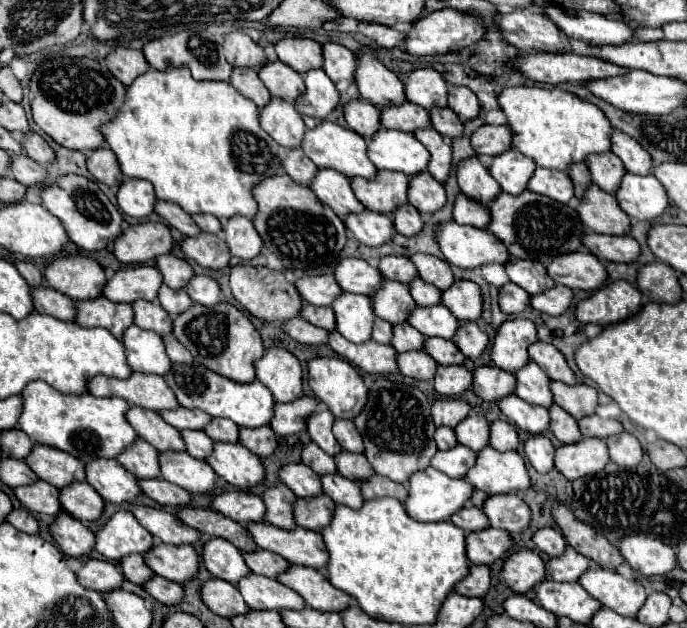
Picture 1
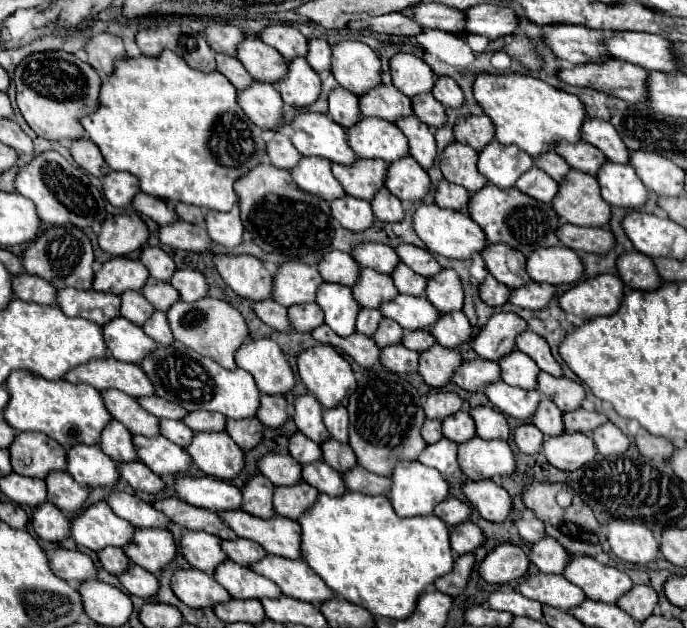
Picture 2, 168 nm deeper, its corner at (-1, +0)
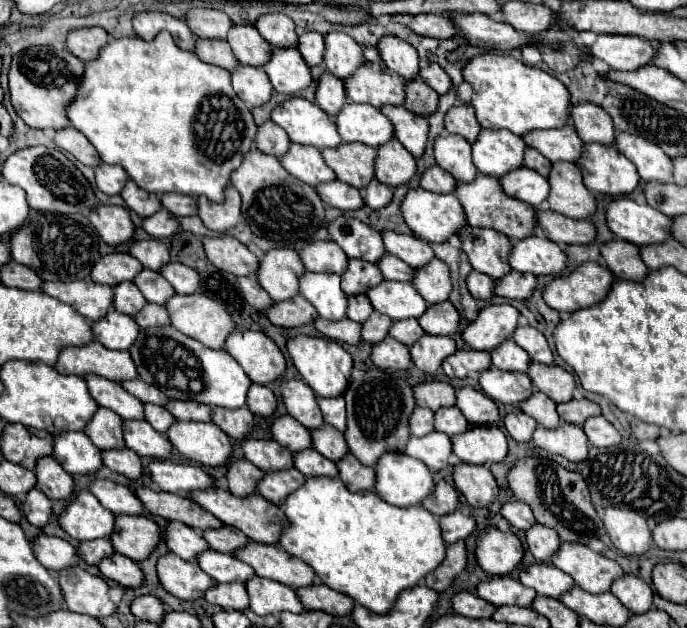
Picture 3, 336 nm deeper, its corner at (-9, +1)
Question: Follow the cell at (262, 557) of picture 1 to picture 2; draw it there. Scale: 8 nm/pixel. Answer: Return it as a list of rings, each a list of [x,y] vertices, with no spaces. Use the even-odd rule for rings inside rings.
[[[236,538],[234,542],[222,542],[222,548],[232,562],[248,568],[266,556],[266,550],[260,544],[242,538]]]

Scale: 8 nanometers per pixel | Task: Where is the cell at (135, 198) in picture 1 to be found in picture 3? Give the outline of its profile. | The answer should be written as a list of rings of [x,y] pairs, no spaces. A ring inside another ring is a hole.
[[[106,163],[96,165],[94,175],[96,175],[96,187],[106,195],[120,195],[122,185],[128,179],[124,169],[118,169],[118,165],[106,165]]]

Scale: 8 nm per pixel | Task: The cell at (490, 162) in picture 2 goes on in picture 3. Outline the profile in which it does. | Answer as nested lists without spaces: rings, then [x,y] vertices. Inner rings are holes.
[[[482,129],[472,143],[472,161],[480,173],[502,177],[508,171],[522,167],[524,149],[522,137],[506,133],[506,129]]]

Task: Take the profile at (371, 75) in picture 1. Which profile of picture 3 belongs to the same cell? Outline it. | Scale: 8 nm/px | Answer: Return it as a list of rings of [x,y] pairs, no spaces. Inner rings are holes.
[[[330,31],[324,35],[324,65],[338,79],[354,73],[360,63],[364,63],[362,47],[342,31]]]

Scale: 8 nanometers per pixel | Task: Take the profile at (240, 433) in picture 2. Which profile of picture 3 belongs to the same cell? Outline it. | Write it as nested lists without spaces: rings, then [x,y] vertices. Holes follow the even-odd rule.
[[[212,407],[210,421],[218,425],[228,437],[242,441],[250,429],[252,429],[252,419],[254,415],[250,409],[240,407],[240,409],[226,409],[226,407]]]

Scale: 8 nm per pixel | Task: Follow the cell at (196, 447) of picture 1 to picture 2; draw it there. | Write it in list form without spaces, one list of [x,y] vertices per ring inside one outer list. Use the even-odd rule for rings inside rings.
[[[160,420],[160,432],[164,438],[172,440],[180,448],[188,448],[194,438],[194,432],[184,422],[174,422],[174,420]]]

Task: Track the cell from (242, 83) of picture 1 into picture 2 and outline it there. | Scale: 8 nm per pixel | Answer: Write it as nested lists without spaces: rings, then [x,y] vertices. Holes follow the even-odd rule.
[[[218,54],[218,70],[238,88],[238,90],[246,90],[254,84],[254,78],[246,72],[246,68],[242,66],[242,62],[238,58],[230,58],[230,56],[222,56]]]

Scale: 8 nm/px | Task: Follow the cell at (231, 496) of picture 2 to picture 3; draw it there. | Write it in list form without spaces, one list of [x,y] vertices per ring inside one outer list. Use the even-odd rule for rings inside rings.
[[[154,459],[150,463],[150,479],[168,493],[188,495],[196,489],[206,489],[214,485],[216,481],[204,473],[200,467],[188,465],[188,463],[174,463],[170,459]]]

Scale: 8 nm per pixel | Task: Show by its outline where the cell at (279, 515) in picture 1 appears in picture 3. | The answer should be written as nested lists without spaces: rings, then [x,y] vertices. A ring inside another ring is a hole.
[[[234,459],[228,463],[228,471],[226,471],[228,491],[238,497],[254,493],[258,477],[262,477],[262,471],[246,459]]]

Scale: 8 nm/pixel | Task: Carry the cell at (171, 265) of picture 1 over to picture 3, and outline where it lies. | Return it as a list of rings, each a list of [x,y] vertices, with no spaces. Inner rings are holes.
[[[156,239],[132,241],[130,247],[128,247],[128,253],[132,257],[136,257],[144,267],[148,267],[152,271],[160,271],[162,265],[166,265],[170,261],[168,247],[162,241],[156,241]]]

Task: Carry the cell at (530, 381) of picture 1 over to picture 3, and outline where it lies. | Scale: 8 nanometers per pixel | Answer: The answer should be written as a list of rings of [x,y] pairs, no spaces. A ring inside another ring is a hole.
[[[506,339],[502,345],[492,349],[490,357],[492,357],[492,365],[504,371],[524,371],[526,373],[526,365],[530,363],[528,353],[522,347],[518,347],[512,339]]]

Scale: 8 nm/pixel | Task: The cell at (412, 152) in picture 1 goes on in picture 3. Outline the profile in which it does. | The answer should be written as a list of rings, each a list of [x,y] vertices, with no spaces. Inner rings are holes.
[[[344,103],[334,117],[342,141],[360,141],[364,145],[376,147],[394,139],[394,127],[388,117],[376,107],[366,103]]]

